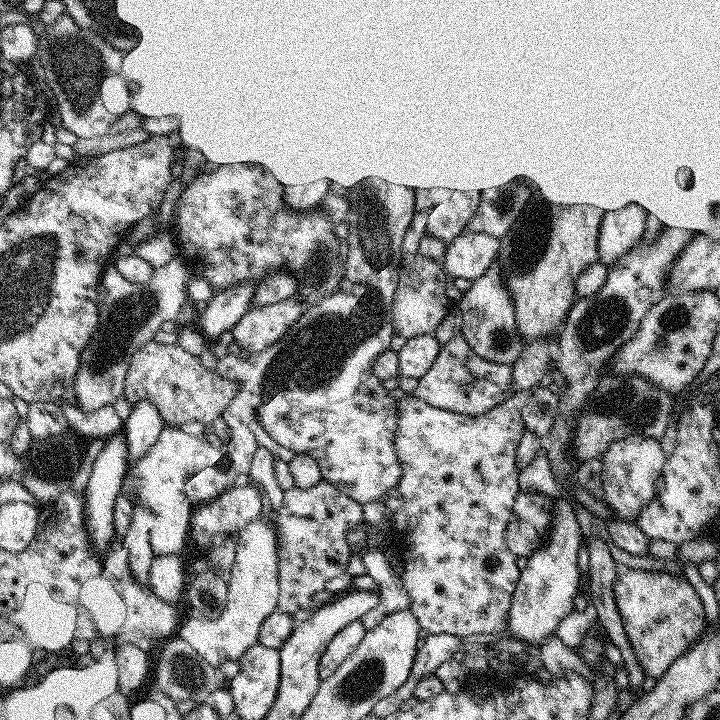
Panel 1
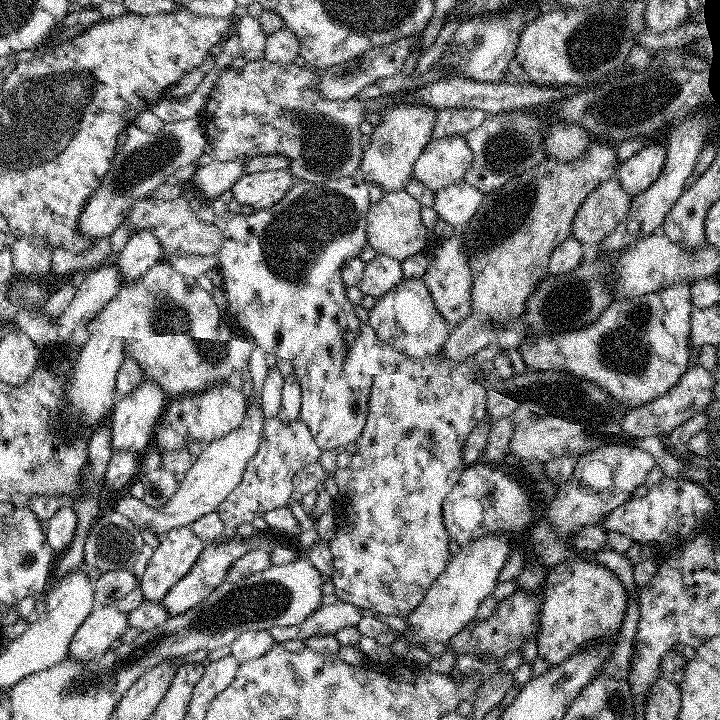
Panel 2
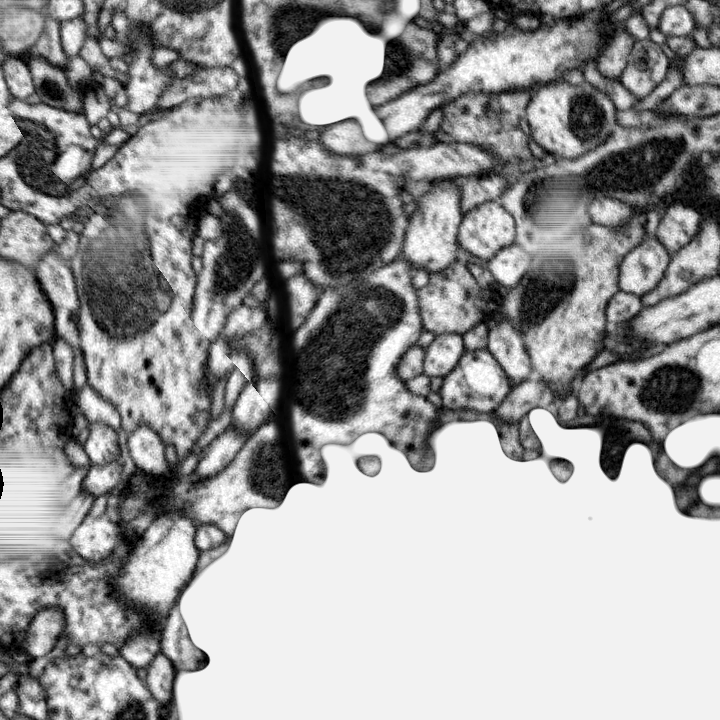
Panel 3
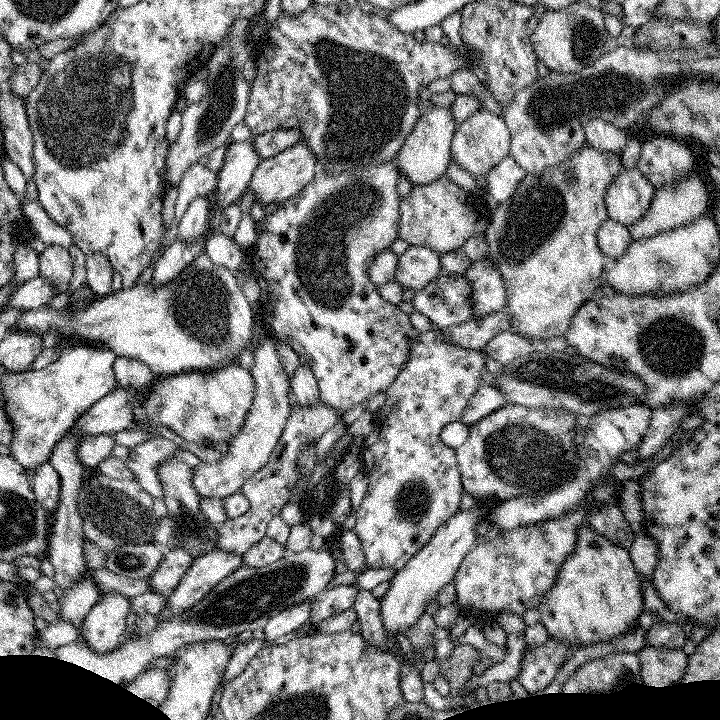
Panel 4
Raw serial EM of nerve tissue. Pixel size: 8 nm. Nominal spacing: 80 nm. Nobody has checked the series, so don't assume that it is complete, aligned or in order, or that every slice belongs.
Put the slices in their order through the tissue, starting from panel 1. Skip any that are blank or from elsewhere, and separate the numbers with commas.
1, 2, 3, 4

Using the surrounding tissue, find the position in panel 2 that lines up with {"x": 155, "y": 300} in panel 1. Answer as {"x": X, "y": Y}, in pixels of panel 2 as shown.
{"x": 164, "y": 153}

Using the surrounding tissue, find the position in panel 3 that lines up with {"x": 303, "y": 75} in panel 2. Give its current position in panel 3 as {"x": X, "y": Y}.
{"x": 284, "y": 144}

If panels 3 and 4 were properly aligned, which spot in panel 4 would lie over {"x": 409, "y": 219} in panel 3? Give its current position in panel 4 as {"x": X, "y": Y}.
{"x": 414, "y": 114}

